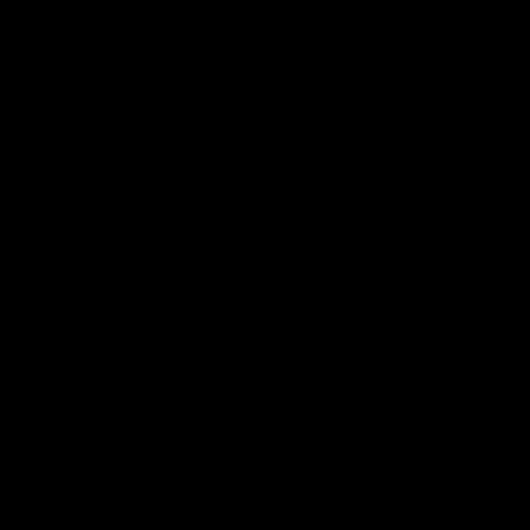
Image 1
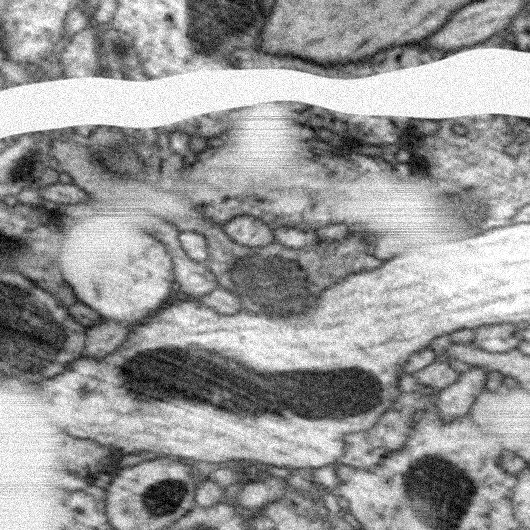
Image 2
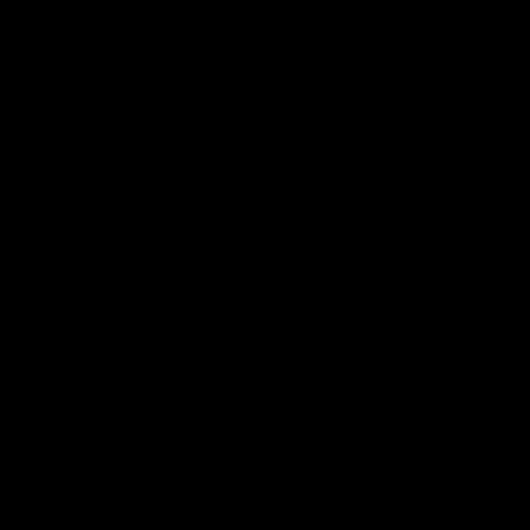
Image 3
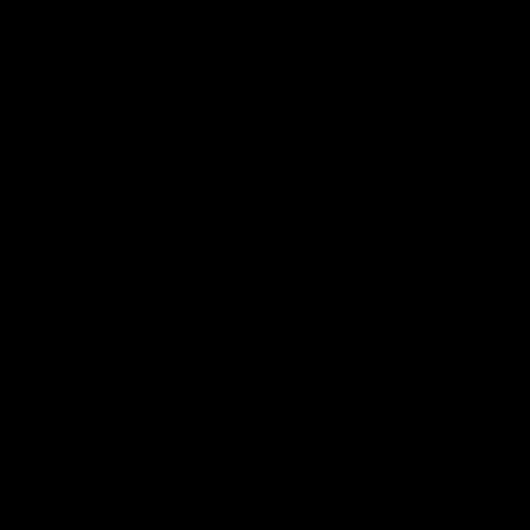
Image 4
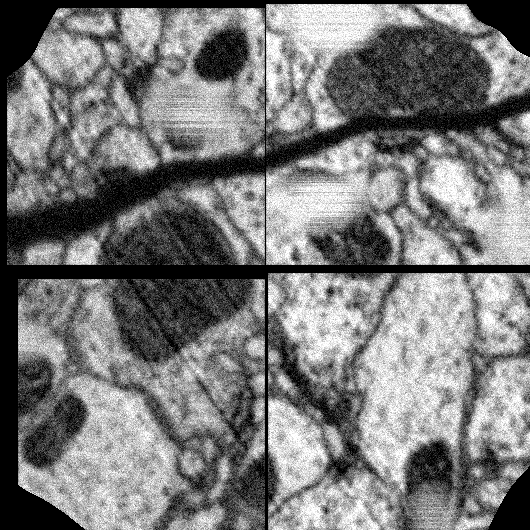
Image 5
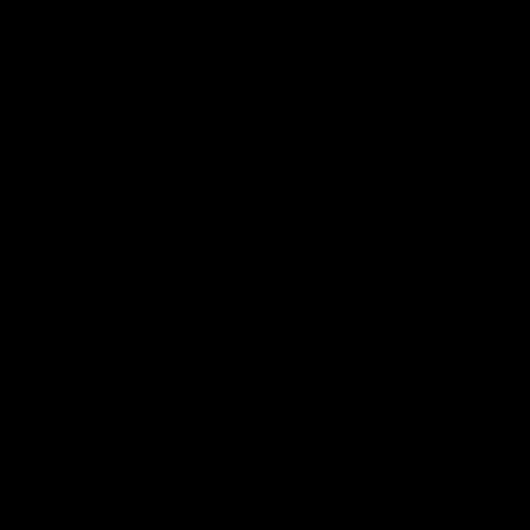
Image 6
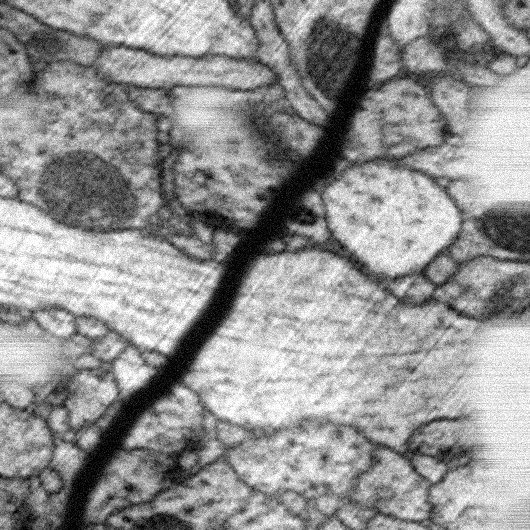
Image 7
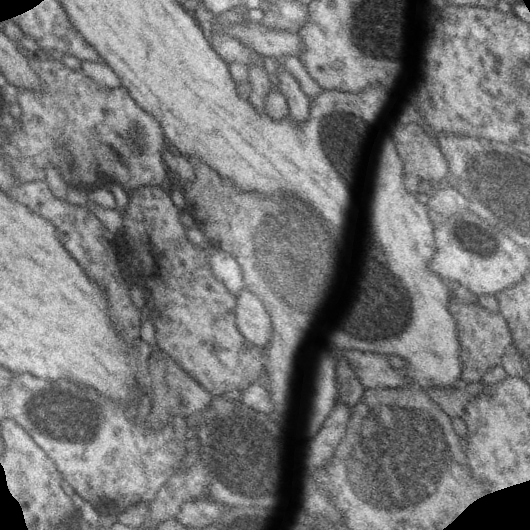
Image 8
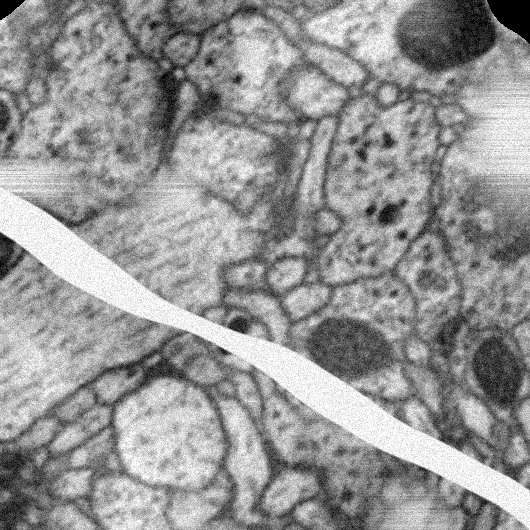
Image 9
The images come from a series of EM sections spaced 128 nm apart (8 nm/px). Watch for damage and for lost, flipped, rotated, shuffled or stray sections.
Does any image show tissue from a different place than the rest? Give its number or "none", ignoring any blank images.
5

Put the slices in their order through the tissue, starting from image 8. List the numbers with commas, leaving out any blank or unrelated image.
8, 2, 7, 9

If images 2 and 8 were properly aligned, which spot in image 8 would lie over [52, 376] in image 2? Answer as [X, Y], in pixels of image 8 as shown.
[423, 407]

